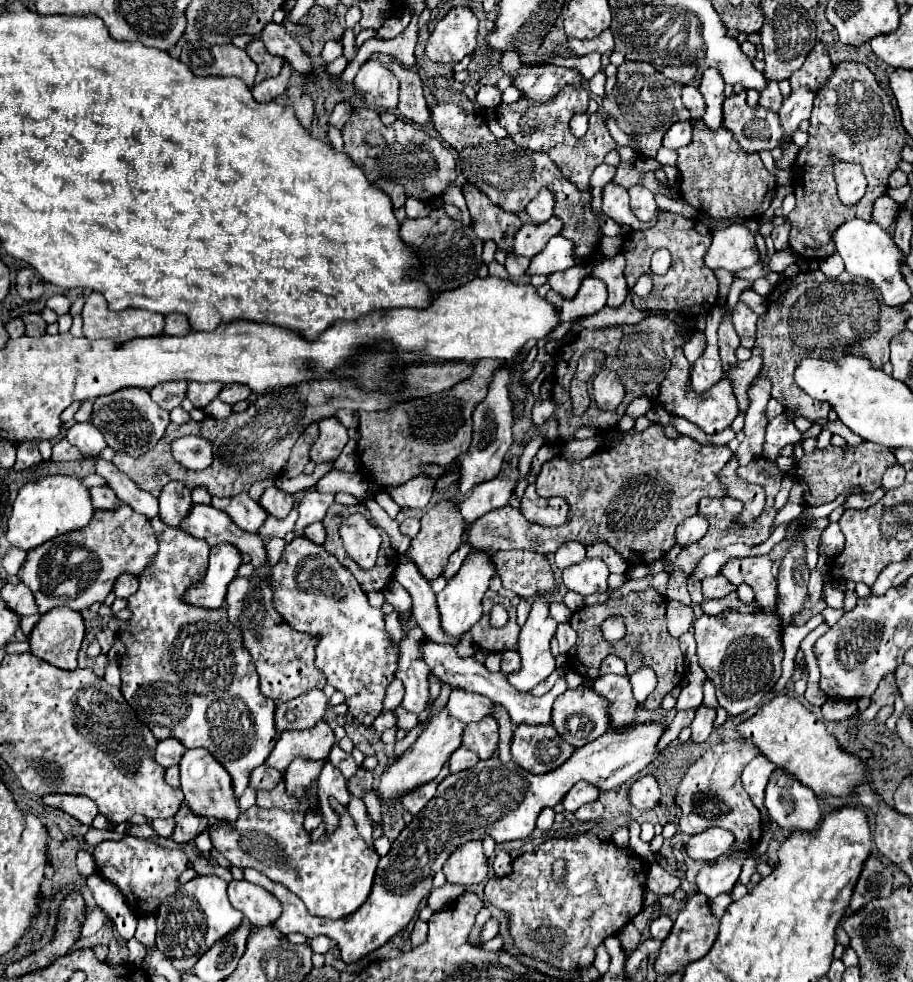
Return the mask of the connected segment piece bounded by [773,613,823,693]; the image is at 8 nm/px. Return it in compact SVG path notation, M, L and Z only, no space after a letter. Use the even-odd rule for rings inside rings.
M818 613L803 626L789 625L783 629L784 658L782 661L782 675L773 687L776 693L782 692L788 680L792 677L796 654L800 649L802 640L822 622L823 618Z

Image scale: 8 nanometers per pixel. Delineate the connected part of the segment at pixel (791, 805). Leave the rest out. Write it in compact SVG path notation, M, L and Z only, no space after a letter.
M777 768L765 788L765 808L769 810L769 818L773 824L777 824L783 830L789 832L815 832L819 820L821 820L821 808L817 804L817 798L813 794L811 788L803 786L797 778L793 778L791 774L787 774L785 770Z

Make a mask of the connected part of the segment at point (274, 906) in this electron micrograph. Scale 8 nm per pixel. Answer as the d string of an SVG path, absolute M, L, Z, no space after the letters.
M231 880L227 892L229 902L241 910L253 926L271 926L273 920L281 914L279 902L257 884L251 884L247 880Z

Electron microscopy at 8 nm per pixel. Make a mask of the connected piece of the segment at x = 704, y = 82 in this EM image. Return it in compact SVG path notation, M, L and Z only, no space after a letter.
M707 68L701 76L701 84L699 84L699 92L705 98L707 104L707 114L703 116L703 122L715 130L721 126L721 104L723 104L725 83L722 76L714 68Z

